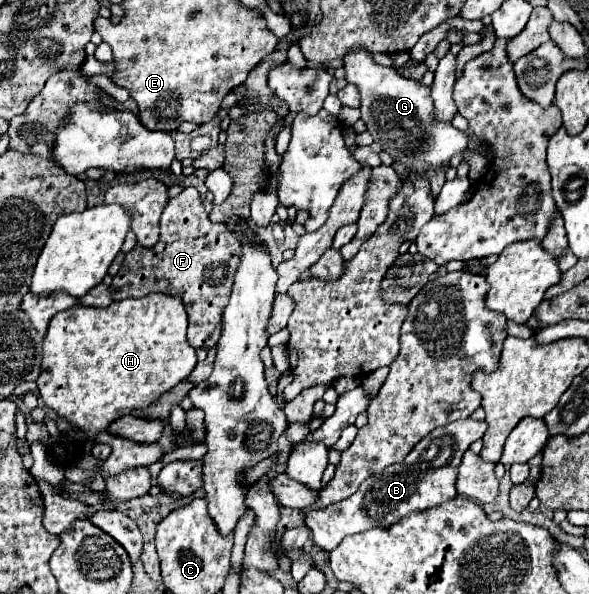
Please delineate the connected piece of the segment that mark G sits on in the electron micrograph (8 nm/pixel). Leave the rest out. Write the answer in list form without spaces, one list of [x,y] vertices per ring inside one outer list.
[[[356,48],[348,56],[344,56],[344,70],[346,80],[354,84],[360,92],[362,120],[366,122],[366,128],[372,134],[374,142],[378,142],[382,150],[388,152],[392,160],[402,168],[424,170],[432,194],[436,196],[446,182],[446,172],[450,168],[452,156],[468,148],[468,138],[464,136],[464,132],[454,128],[450,122],[440,124],[440,120],[434,120],[428,86],[418,80],[408,80],[400,76],[390,66],[374,64],[372,54],[368,54],[366,50]]]

